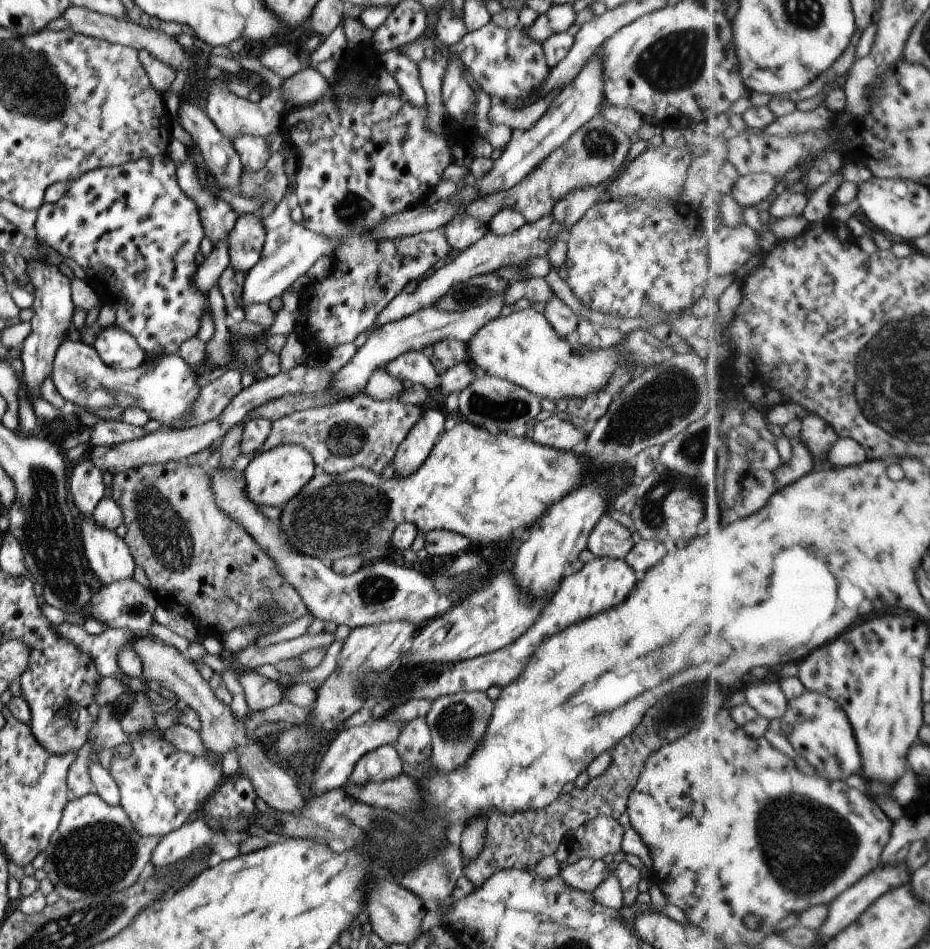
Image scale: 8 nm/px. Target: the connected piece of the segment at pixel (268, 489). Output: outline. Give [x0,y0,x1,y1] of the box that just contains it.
[243,444,315,507]

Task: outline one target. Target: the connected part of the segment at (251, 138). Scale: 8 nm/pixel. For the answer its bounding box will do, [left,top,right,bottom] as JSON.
[232,134,273,172]

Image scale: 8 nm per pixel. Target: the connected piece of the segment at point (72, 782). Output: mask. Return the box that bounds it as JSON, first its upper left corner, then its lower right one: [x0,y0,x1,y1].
[67,742,94,799]

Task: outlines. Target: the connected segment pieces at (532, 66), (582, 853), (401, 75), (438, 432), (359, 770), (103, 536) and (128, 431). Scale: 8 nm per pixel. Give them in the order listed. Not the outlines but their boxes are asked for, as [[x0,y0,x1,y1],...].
[[452,22,551,107],[570,815,624,859],[378,51,426,105],[392,408,447,476],[350,744,403,784],[81,516,136,586],[90,420,147,446]]

